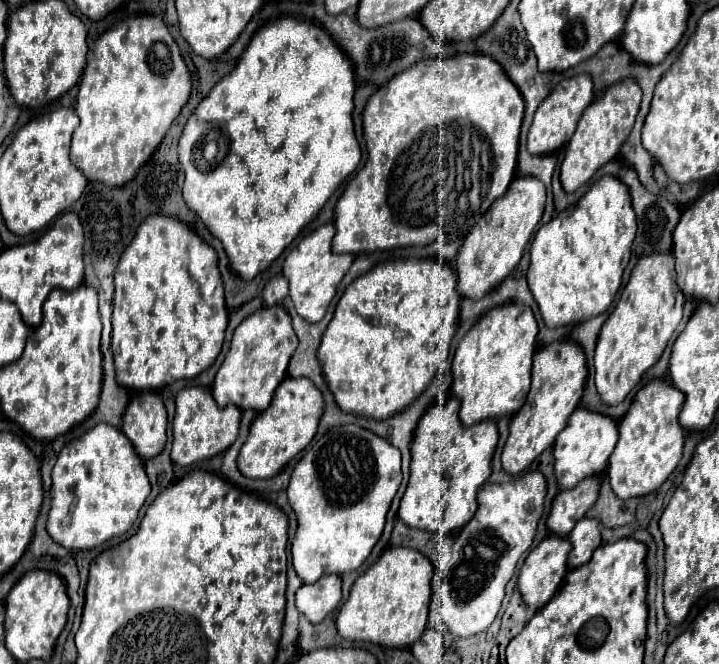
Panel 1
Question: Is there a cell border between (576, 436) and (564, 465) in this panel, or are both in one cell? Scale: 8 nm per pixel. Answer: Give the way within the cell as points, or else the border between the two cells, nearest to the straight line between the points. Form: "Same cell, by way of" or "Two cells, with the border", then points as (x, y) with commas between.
Same cell, by way of (583, 449)

